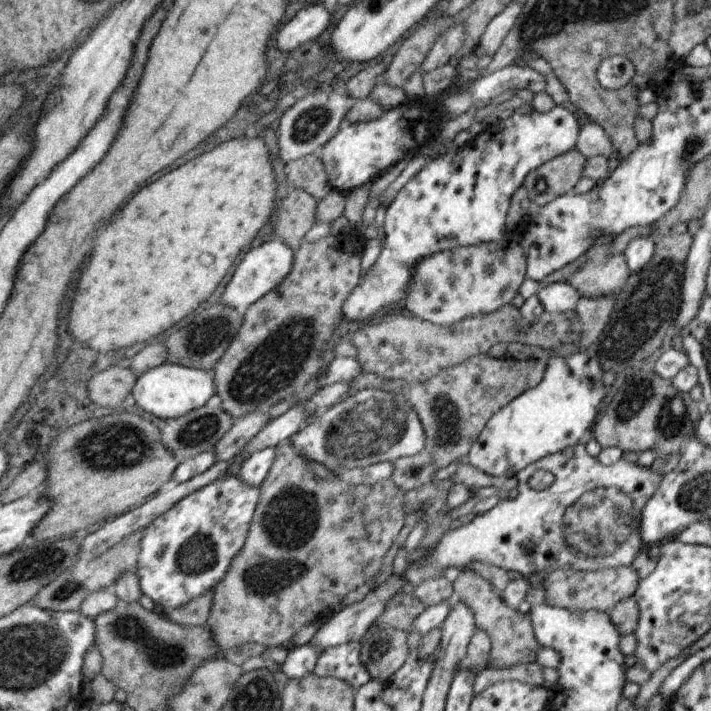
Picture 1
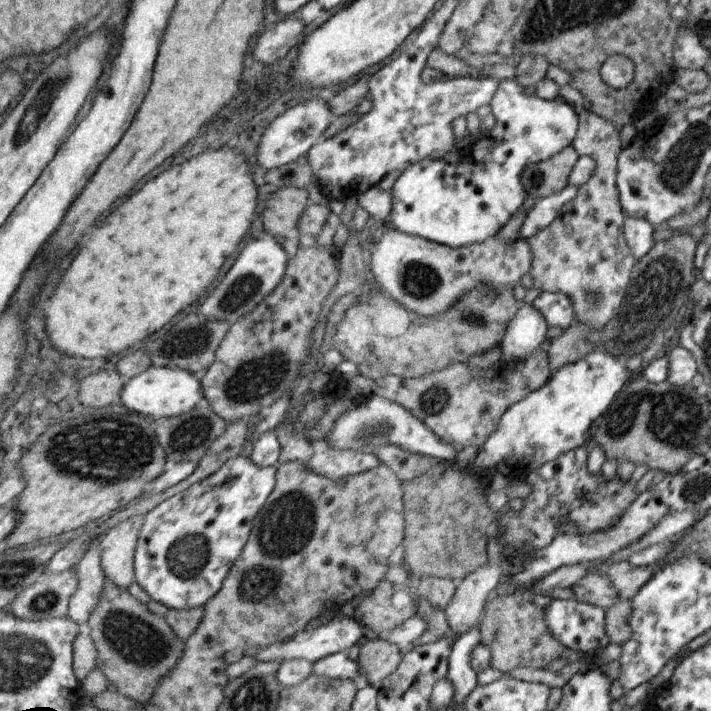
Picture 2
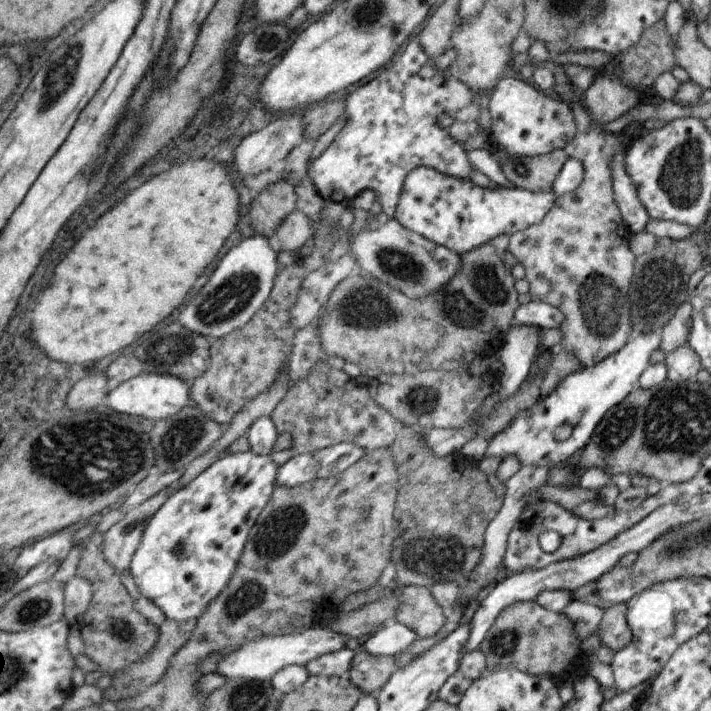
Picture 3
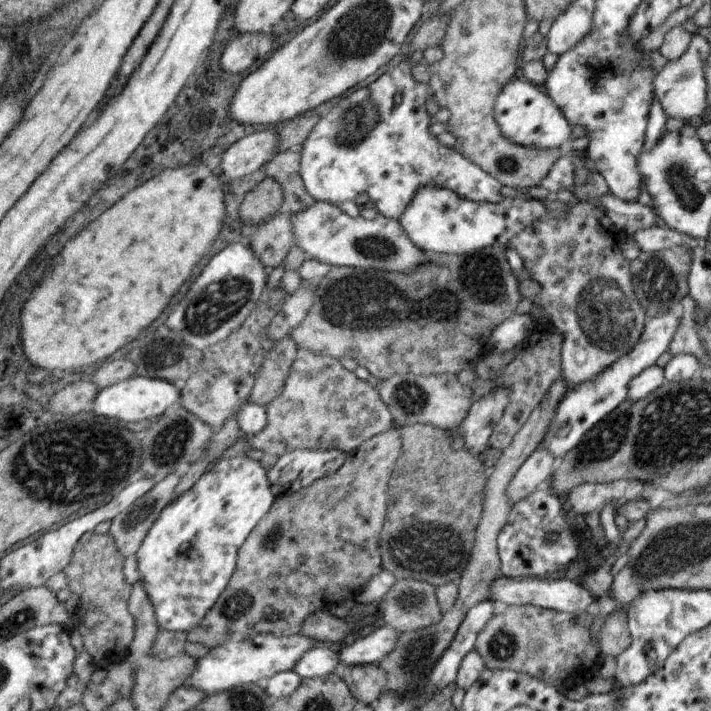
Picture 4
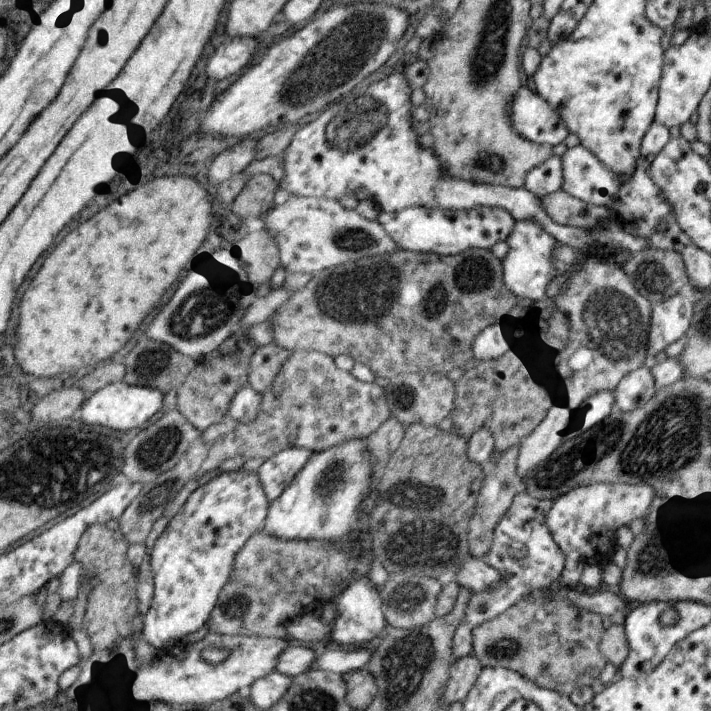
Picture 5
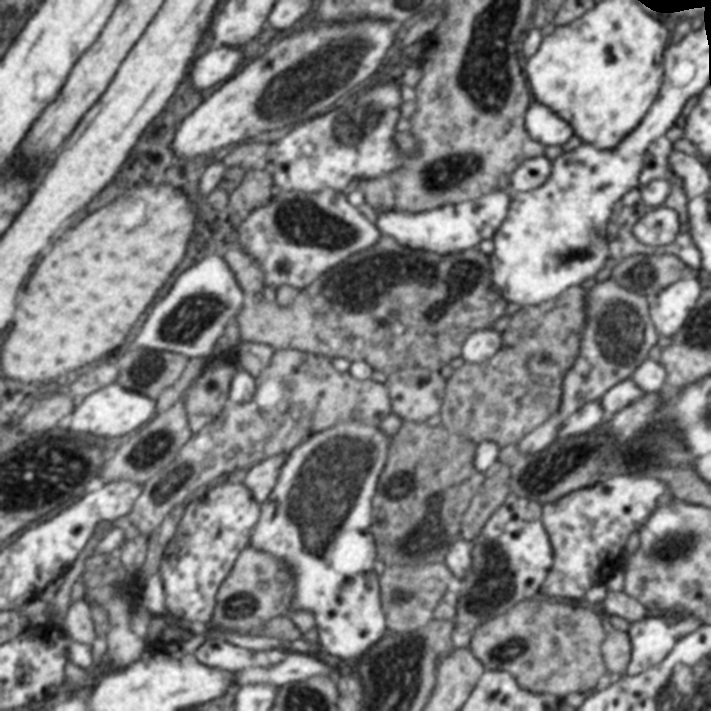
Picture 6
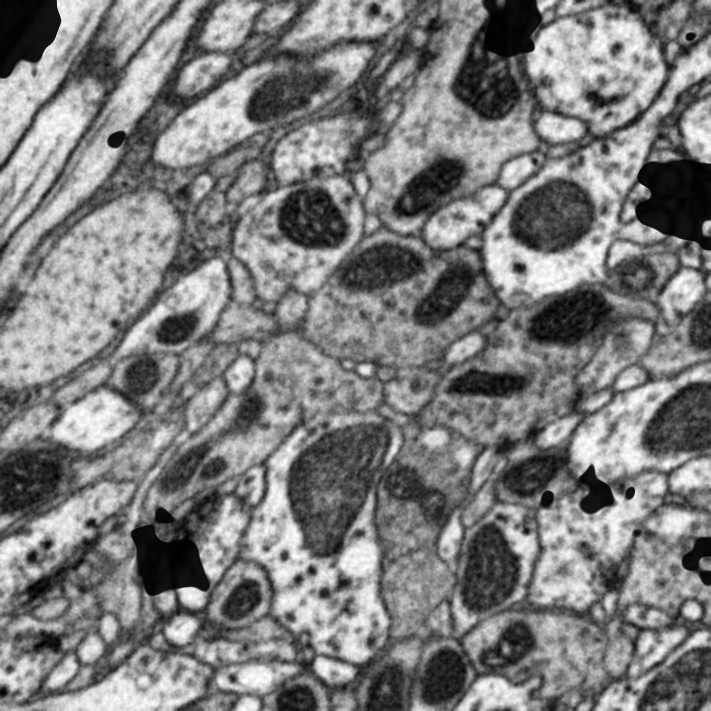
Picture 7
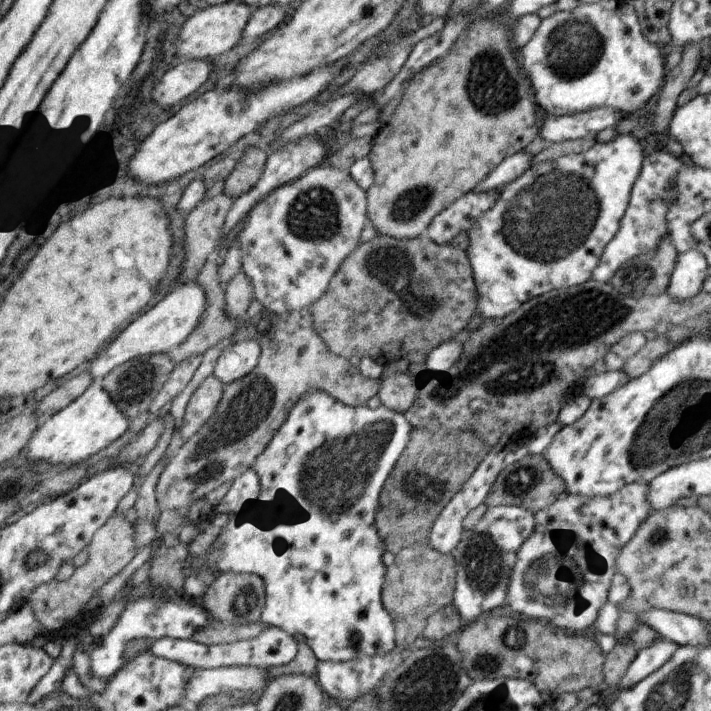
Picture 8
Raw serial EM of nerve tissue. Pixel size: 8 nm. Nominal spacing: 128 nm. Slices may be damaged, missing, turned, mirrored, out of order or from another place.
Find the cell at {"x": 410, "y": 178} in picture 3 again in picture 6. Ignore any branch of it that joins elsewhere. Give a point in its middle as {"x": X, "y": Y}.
{"x": 455, "y": 228}

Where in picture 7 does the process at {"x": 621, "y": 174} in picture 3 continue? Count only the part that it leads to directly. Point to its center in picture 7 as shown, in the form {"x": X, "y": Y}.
{"x": 605, "y": 67}

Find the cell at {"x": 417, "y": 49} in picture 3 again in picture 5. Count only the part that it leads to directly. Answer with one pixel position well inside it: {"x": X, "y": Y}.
{"x": 370, "y": 141}

